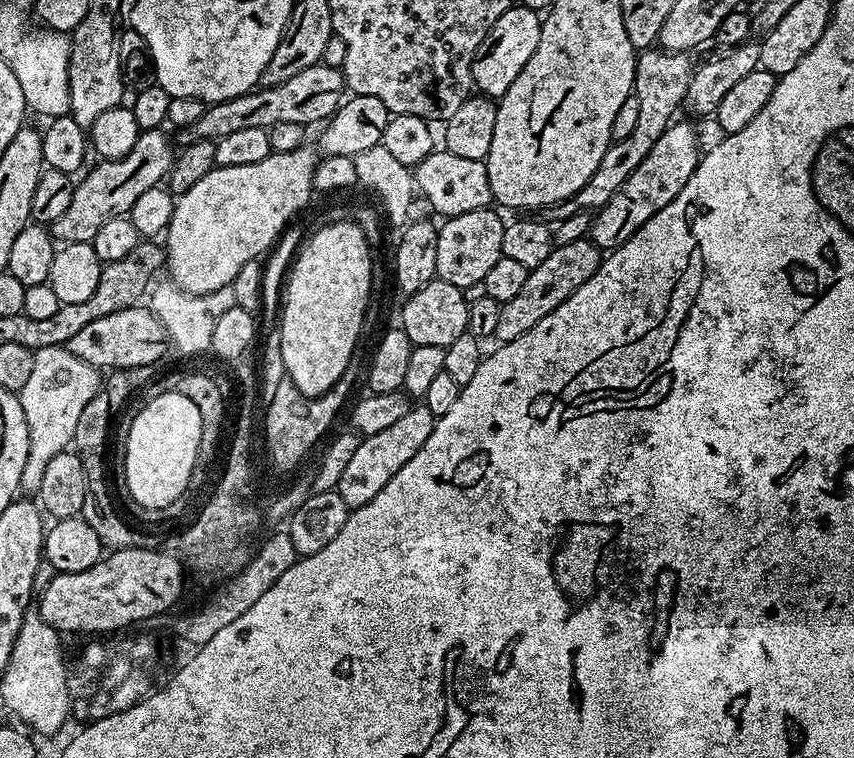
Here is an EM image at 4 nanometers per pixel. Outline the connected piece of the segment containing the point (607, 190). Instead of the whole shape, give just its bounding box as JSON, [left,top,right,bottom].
[539,46,694,226]

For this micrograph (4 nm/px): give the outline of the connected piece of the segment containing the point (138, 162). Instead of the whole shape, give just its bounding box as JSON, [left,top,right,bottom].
[50,128,174,244]

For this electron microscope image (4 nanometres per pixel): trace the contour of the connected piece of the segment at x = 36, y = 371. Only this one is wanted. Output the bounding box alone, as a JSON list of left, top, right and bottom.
[18,346,102,494]

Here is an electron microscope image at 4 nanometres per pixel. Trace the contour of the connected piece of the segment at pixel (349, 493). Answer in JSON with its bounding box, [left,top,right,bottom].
[334,402,436,510]

